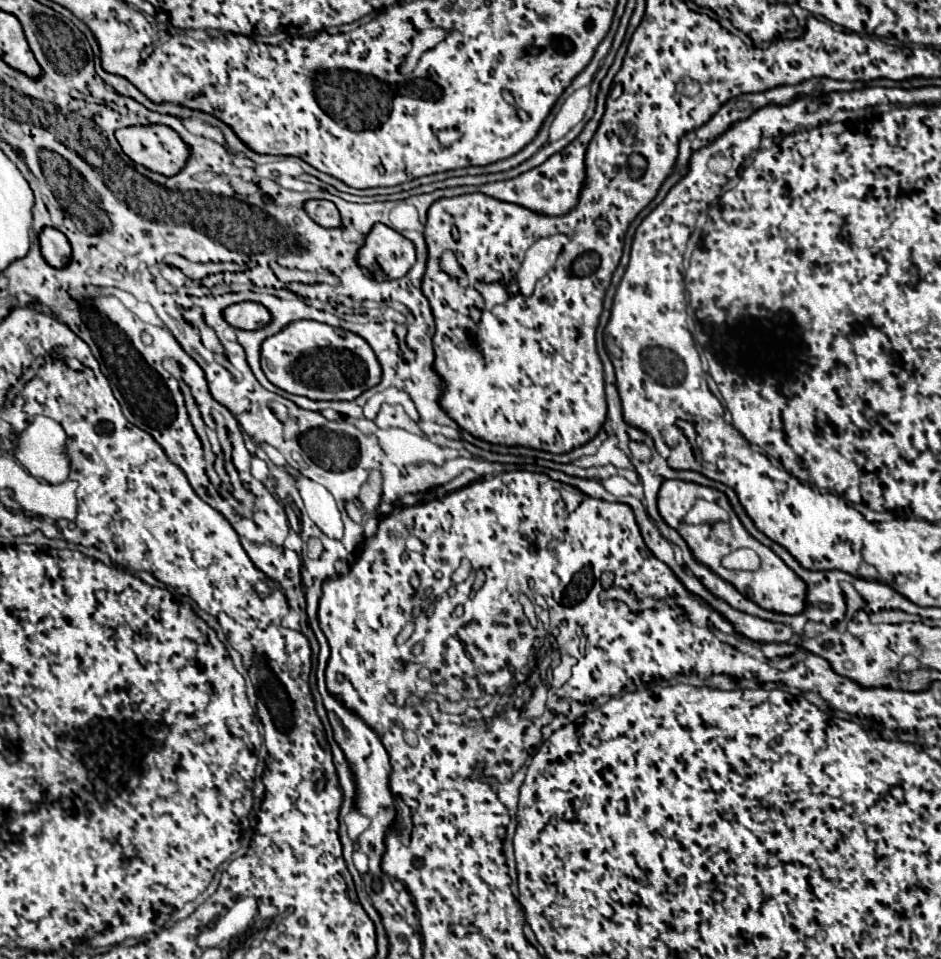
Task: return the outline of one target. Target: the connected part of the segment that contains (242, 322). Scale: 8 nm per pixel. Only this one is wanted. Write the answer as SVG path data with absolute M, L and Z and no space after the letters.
M246 301L230 305L224 311L224 319L236 329L258 329L270 323L270 311L266 311L266 307L262 307L260 303Z

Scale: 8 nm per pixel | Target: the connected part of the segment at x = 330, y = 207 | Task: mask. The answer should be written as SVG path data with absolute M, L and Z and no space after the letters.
M308 201L306 211L322 227L342 227L342 219L332 201Z

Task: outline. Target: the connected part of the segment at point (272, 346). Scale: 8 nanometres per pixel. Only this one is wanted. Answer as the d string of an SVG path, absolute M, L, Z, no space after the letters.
M294 321L266 339L260 363L276 387L308 399L352 401L382 379L382 367L374 351L360 335L318 321Z

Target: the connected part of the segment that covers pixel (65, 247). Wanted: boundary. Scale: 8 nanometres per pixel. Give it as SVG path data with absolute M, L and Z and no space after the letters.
M44 227L40 231L40 247L42 247L42 255L44 259L52 265L52 267L64 267L70 261L70 243L66 239L64 233L60 233L54 227Z

